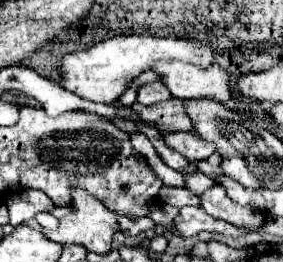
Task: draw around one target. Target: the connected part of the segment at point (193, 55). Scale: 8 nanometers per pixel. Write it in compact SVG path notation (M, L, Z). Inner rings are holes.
M117 35L85 51L63 55L59 69L57 69L59 73L53 81L65 87L67 91L77 93L81 99L89 99L95 103L113 103L125 91L125 85L129 79L151 69L151 65L155 65L161 59L169 59L169 61L177 59L183 63L197 65L201 69L207 69L213 63L211 47L201 41L151 37L151 35Z

